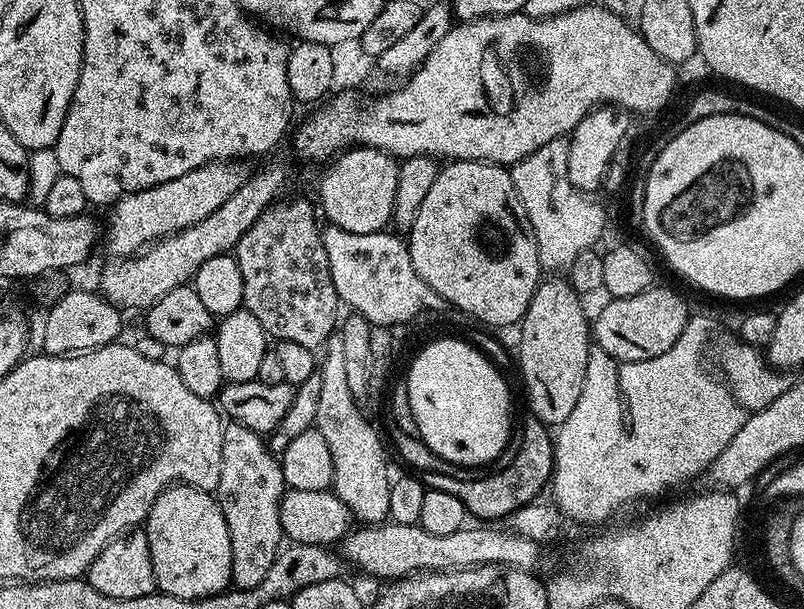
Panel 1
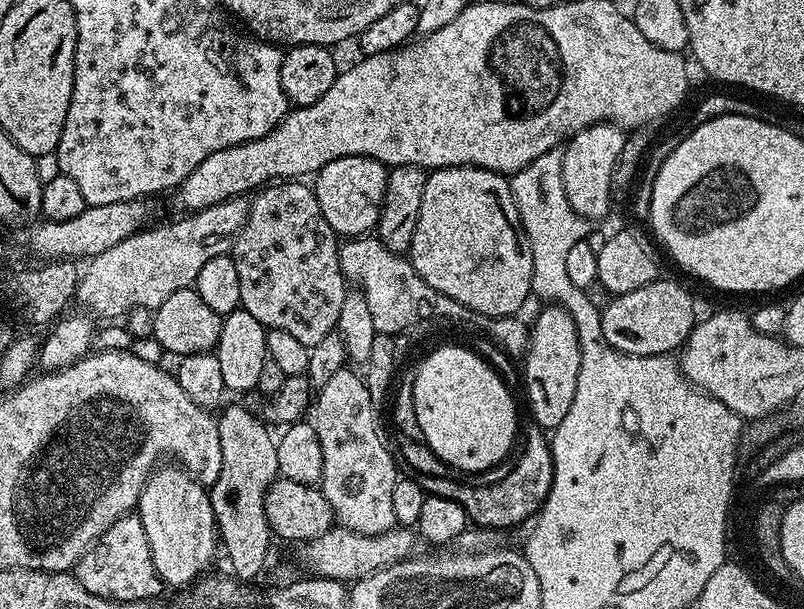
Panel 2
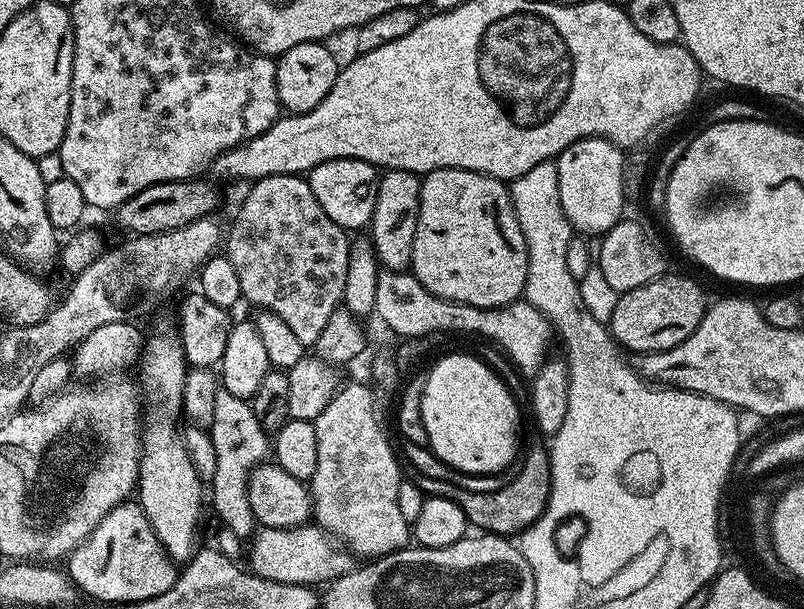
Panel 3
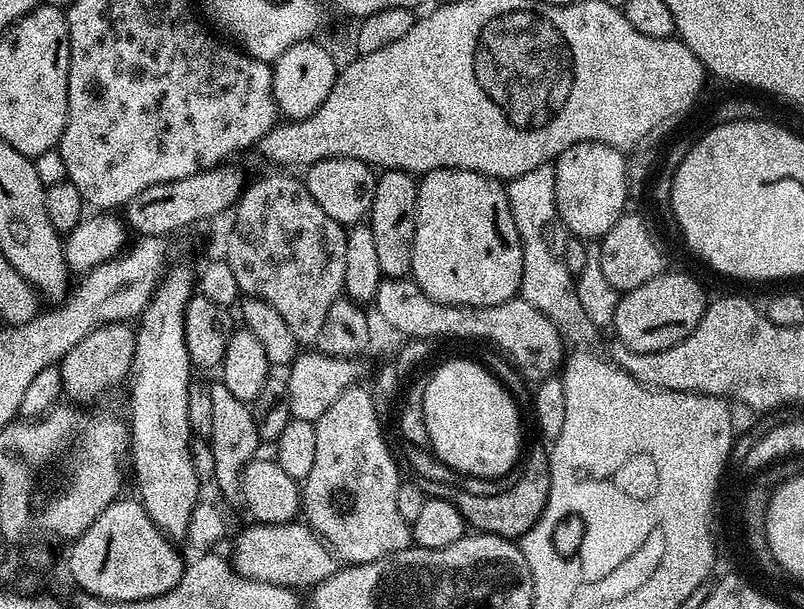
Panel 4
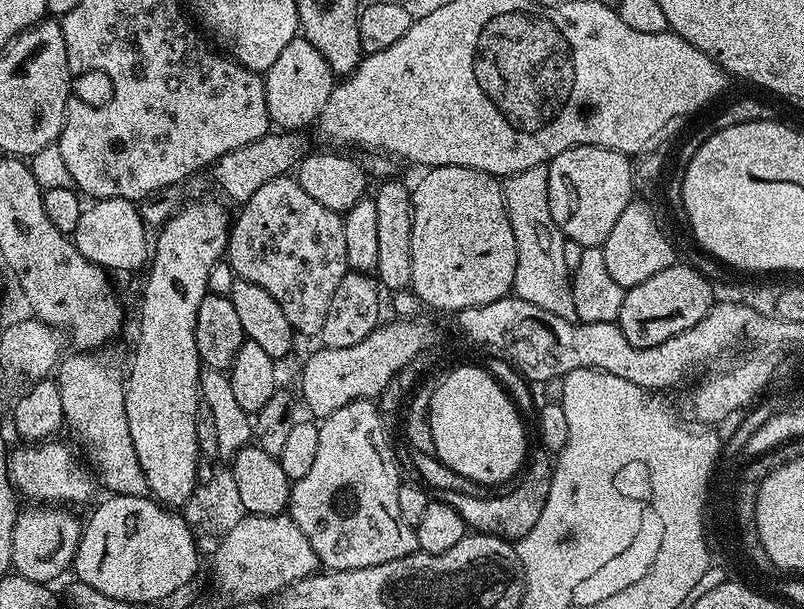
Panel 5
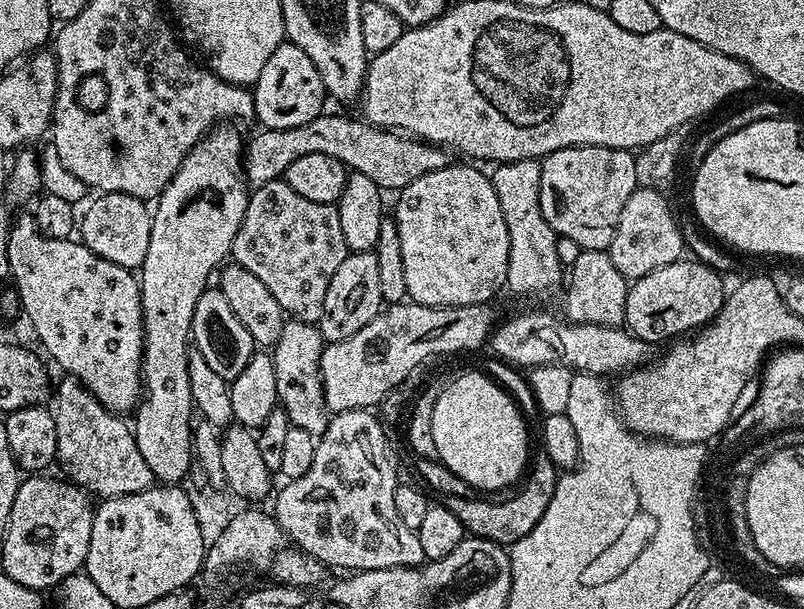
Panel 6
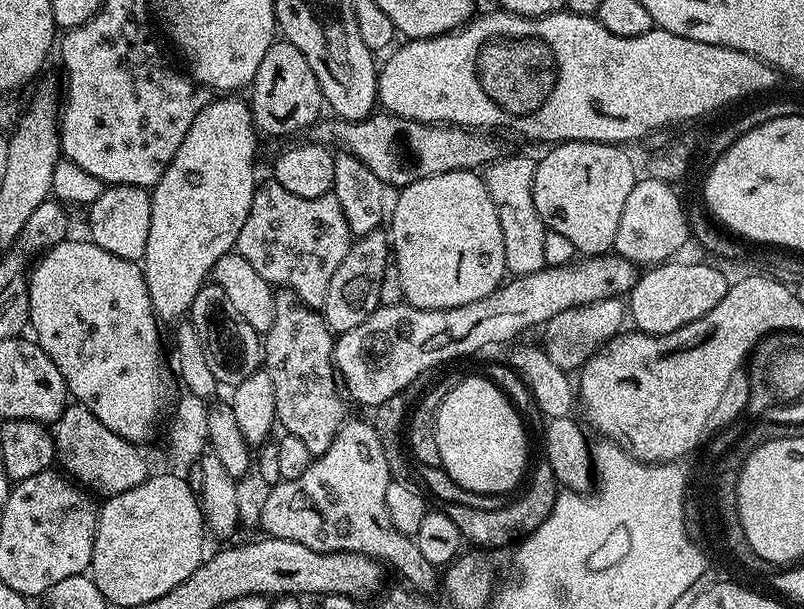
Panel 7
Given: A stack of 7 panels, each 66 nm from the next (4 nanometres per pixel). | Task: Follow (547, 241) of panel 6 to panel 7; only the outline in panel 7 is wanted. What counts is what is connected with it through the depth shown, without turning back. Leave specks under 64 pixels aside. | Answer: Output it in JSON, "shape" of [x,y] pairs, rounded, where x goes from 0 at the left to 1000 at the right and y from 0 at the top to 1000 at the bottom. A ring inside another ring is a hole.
{"shape":[[[628,255],[621,266],[606,271],[601,284],[602,302],[619,345],[619,365],[624,365],[624,404],[629,404],[629,442],[637,453],[664,450],[679,438],[677,412],[679,411],[679,376],[677,360],[664,338],[664,286],[667,263],[657,256]]]}

